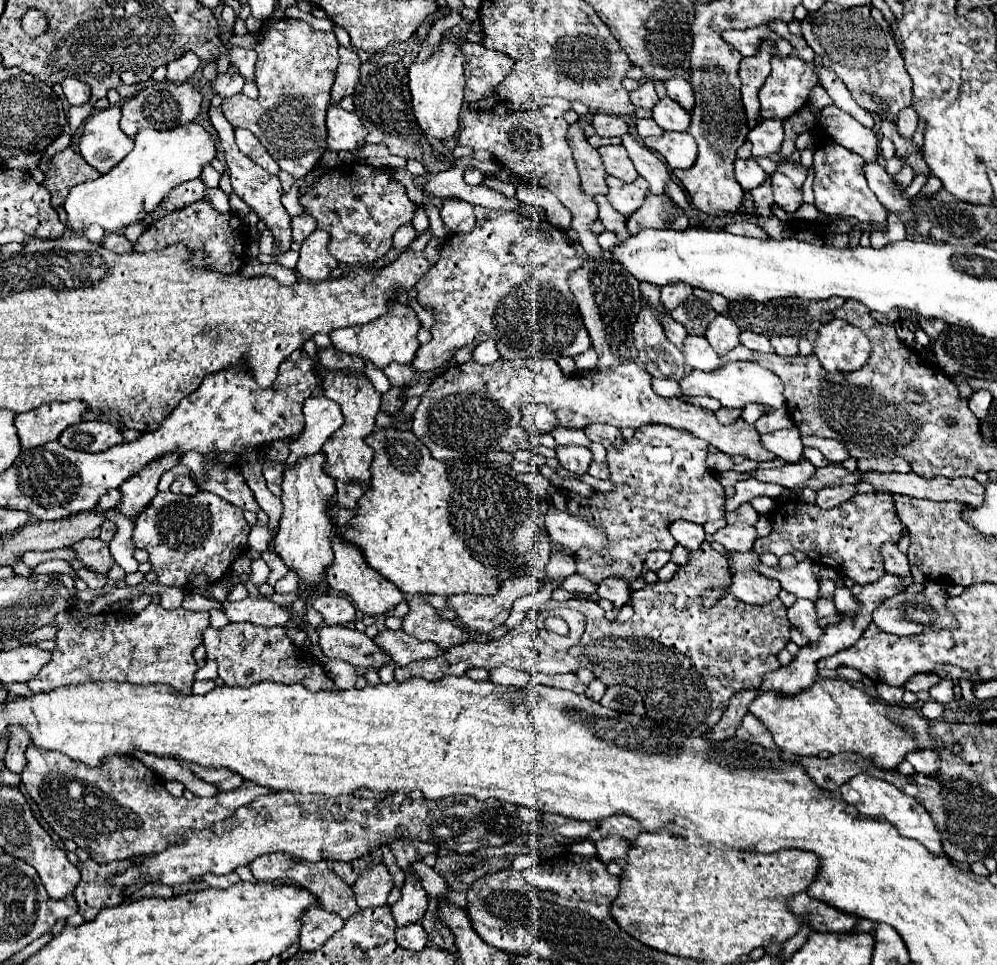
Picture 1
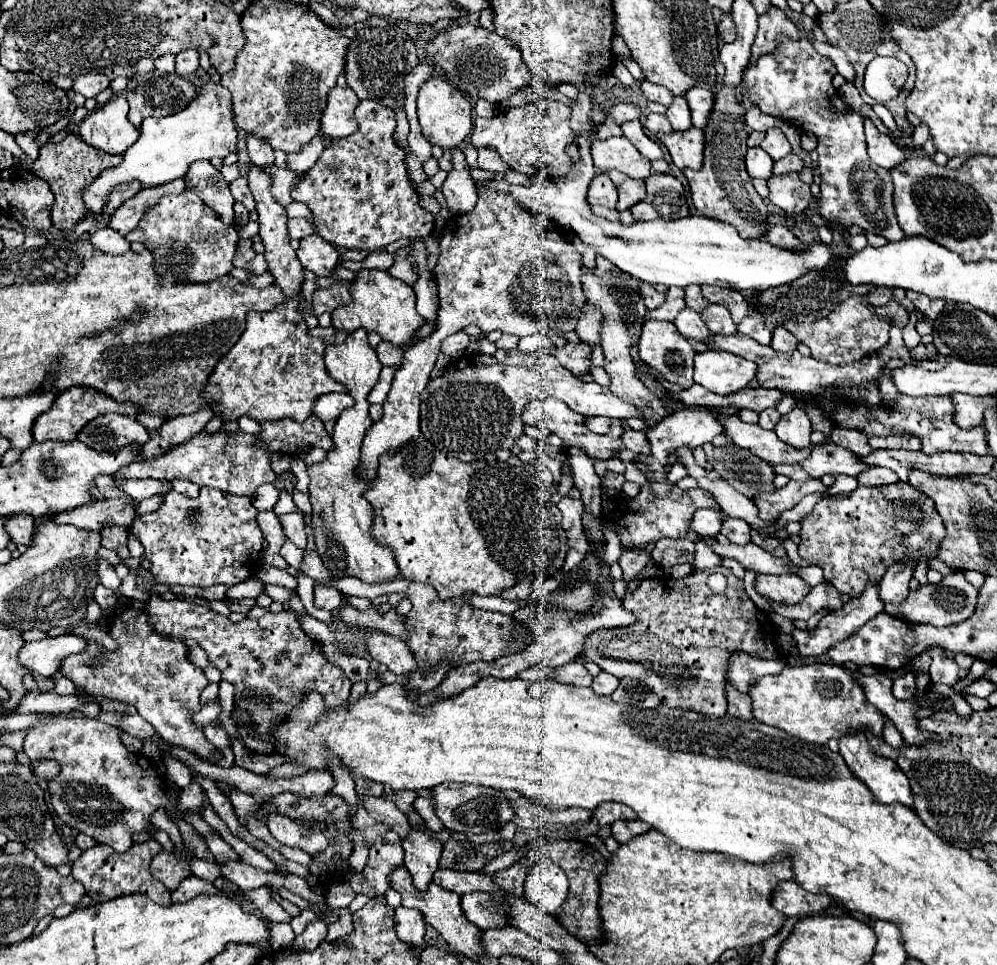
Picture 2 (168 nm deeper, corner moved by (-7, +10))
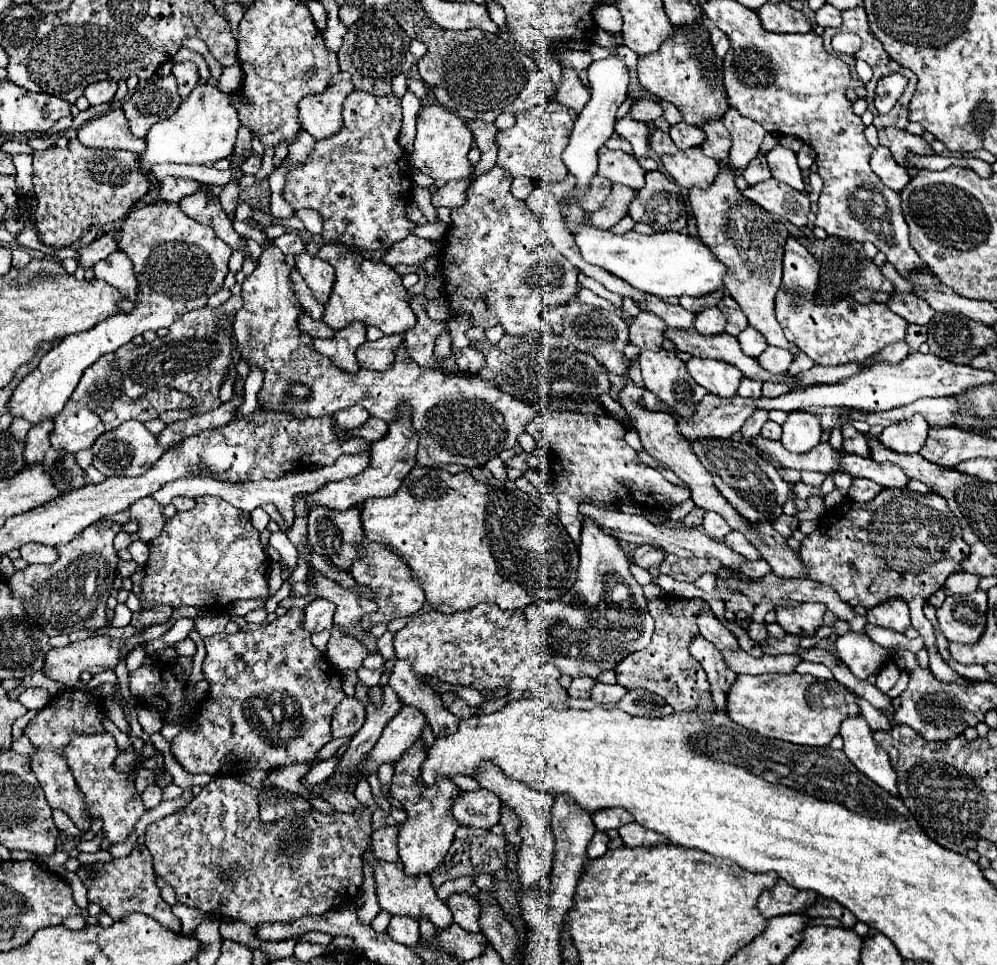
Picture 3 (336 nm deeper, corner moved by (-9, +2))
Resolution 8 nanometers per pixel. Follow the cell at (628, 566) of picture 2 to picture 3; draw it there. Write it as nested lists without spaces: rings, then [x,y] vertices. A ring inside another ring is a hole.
[[[641,545],[635,549],[635,555],[633,555],[633,563],[639,565],[641,569],[651,569],[651,567],[659,567],[659,561],[663,561],[665,553],[657,547],[651,547],[651,545]]]

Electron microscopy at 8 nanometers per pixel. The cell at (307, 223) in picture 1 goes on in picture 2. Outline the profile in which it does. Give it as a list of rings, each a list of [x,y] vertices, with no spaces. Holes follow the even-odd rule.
[[[289,219],[287,231],[291,239],[303,239],[313,233],[313,225],[307,219]]]

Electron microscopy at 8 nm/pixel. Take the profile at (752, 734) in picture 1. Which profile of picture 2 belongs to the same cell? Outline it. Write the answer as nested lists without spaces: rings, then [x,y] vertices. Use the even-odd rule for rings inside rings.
[[[727,681],[727,689],[725,689],[725,695],[727,695],[727,713],[733,715],[733,717],[739,717],[739,719],[753,719],[751,715],[751,699],[737,691],[731,681]]]

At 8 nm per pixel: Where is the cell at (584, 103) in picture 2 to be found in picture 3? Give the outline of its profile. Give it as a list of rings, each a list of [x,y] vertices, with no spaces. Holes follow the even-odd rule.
[[[563,71],[563,83],[557,91],[557,101],[577,113],[587,105],[589,93],[573,71]]]

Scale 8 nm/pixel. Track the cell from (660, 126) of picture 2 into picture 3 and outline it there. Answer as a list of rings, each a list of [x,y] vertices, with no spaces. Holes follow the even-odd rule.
[[[655,129],[655,131],[651,133],[649,145],[651,145],[651,149],[653,149],[657,155],[675,153],[675,151],[677,151],[677,147],[675,147],[675,143],[671,141],[669,133],[665,133],[665,131],[661,131],[661,129]]]

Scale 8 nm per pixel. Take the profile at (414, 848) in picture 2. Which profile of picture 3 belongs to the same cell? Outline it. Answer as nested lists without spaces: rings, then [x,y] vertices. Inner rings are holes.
[[[417,741],[411,747],[411,751],[407,751],[401,757],[401,761],[397,761],[391,785],[391,795],[399,803],[403,803],[405,813],[409,817],[407,823],[403,823],[399,829],[399,857],[405,865],[407,877],[417,877],[421,873],[427,875],[433,869],[437,869],[453,843],[455,829],[459,827],[459,823],[451,817],[451,797],[459,793],[453,781],[435,781],[431,789],[415,789],[415,785],[411,785],[411,781],[419,777],[419,765],[423,763],[423,749],[425,745]]]

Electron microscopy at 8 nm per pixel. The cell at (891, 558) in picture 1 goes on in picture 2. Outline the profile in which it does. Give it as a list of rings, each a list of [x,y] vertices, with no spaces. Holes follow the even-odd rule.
[[[899,561],[889,567],[885,577],[879,581],[879,593],[883,603],[899,605],[909,595],[909,579],[913,577],[913,567],[909,561]]]

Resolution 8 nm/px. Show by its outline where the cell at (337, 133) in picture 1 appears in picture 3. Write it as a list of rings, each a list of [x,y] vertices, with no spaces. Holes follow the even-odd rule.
[[[341,81],[337,85],[331,85],[327,93],[305,97],[303,103],[299,103],[299,117],[303,121],[303,129],[313,135],[317,141],[323,141],[343,127],[343,103],[353,93],[351,81]]]

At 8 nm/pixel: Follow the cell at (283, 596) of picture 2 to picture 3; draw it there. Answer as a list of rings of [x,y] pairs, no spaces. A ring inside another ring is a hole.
[[[203,495],[197,499],[197,507],[191,511],[179,511],[175,517],[167,519],[159,537],[151,541],[149,561],[145,565],[145,579],[141,583],[143,603],[149,607],[167,603],[167,605],[195,605],[195,607],[213,607],[229,605],[237,599],[269,599],[267,585],[267,557],[259,541],[259,531],[251,525],[249,513],[233,507],[231,503]]]

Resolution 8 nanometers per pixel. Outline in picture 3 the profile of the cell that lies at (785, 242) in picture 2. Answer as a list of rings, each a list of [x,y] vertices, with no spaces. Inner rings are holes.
[[[793,237],[785,243],[783,255],[783,283],[777,293],[775,311],[787,341],[795,343],[805,351],[817,365],[843,365],[849,361],[865,361],[873,353],[881,351],[885,345],[905,339],[907,321],[895,315],[887,305],[871,303],[861,305],[853,299],[839,303],[817,303],[813,297],[817,293],[819,263],[817,259]]]

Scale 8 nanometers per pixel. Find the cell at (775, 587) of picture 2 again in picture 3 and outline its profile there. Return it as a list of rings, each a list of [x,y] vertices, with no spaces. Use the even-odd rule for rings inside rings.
[[[795,603],[795,605],[779,605],[775,609],[777,623],[793,635],[813,635],[823,623],[825,605],[819,603]]]

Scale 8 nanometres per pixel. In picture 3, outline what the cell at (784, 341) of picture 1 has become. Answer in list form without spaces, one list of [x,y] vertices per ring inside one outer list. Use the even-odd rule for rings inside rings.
[[[767,347],[763,355],[759,355],[759,363],[769,371],[769,373],[783,373],[793,361],[793,355],[787,349],[781,347]]]

